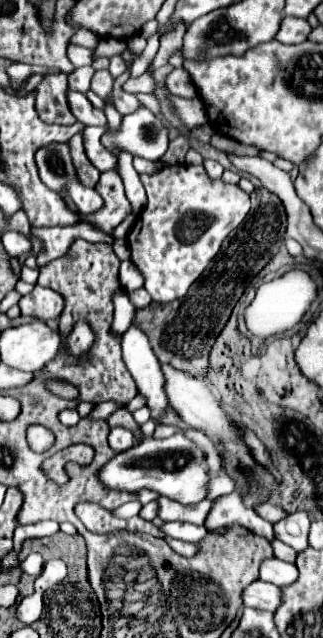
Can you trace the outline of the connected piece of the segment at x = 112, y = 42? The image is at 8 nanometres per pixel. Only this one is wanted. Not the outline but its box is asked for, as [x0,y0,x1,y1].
[94,37,126,60]

